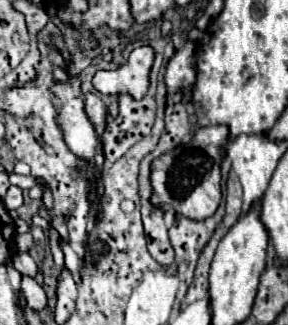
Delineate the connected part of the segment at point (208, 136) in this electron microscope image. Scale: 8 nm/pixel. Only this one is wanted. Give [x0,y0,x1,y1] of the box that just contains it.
[151,125,229,221]

